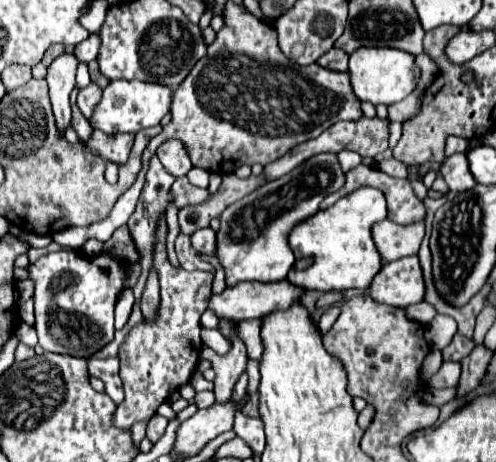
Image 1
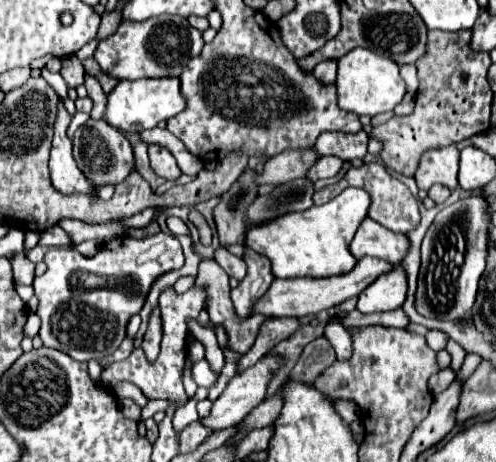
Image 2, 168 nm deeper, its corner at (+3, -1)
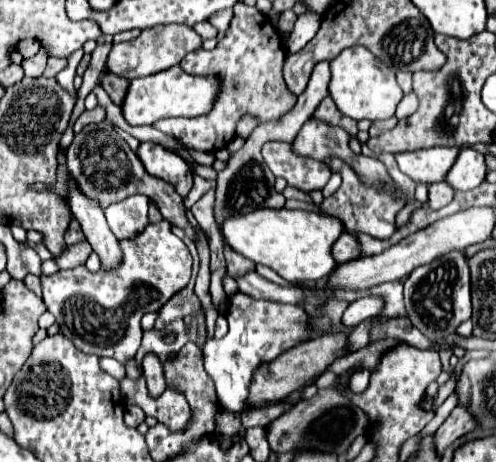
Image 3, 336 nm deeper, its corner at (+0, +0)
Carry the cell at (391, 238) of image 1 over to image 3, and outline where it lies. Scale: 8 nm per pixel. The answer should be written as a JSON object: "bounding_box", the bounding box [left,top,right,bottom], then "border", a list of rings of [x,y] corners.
{"bounding_box":[332,233,360,265],"border":[[[342,233],[338,237],[338,241],[334,243],[334,247],[332,247],[332,255],[334,255],[334,261],[338,265],[346,263],[346,261],[352,261],[352,259],[356,259],[360,255],[360,245],[352,235]]]}

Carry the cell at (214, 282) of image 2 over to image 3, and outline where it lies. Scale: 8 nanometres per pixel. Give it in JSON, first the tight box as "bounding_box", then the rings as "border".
{"bounding_box":[66,127,196,239],"border":[[[86,127],[84,131],[76,133],[72,145],[66,153],[66,165],[70,175],[76,179],[78,189],[86,193],[86,197],[100,203],[102,209],[106,209],[110,203],[118,203],[130,195],[142,193],[158,205],[164,219],[176,223],[180,229],[186,229],[186,233],[196,239],[196,231],[190,227],[186,215],[184,215],[184,203],[182,197],[174,191],[174,187],[162,179],[156,179],[146,173],[136,153],[128,147],[128,143],[112,129],[112,127]]]}

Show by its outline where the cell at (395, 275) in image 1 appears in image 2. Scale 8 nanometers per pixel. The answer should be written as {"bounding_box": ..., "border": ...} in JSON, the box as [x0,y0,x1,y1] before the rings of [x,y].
{"bounding_box":[357,266,407,314],"border":[[[395,266],[387,276],[375,280],[371,288],[365,288],[359,296],[357,310],[363,314],[397,310],[403,306],[407,296],[407,274],[403,266]]]}

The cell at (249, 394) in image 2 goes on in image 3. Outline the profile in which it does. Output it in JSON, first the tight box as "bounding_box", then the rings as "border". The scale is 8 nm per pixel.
{"bounding_box":[248,333,348,407],"border":[[[326,333],[326,335],[318,335],[294,349],[284,351],[278,359],[274,359],[270,365],[262,365],[256,373],[254,379],[250,383],[250,397],[248,397],[248,405],[254,407],[262,401],[276,401],[276,399],[284,399],[290,393],[298,391],[300,387],[304,387],[308,381],[316,379],[318,375],[322,375],[338,357],[348,355],[348,335],[344,333]]]}

